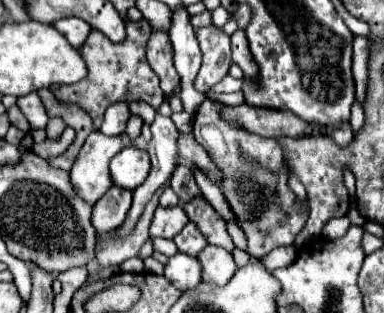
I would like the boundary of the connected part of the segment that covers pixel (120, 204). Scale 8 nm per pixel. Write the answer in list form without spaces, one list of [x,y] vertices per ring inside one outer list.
[[[112,187],[96,205],[92,211],[92,223],[96,225],[98,233],[104,231],[114,231],[118,229],[132,205],[132,191],[128,189],[120,189],[120,187]]]

